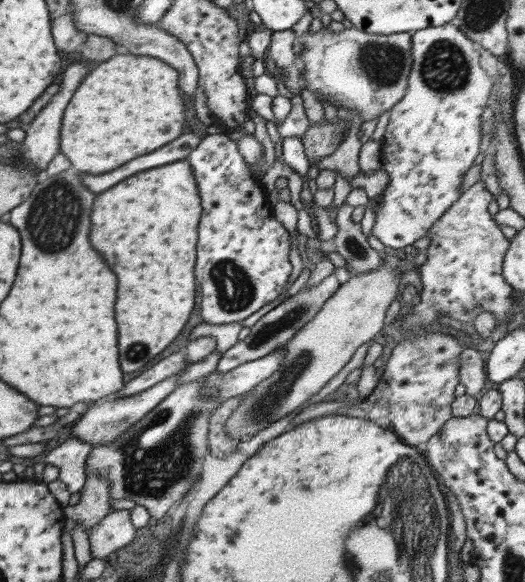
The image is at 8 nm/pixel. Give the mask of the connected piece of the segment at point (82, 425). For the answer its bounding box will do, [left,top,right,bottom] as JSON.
[71,369,184,447]

